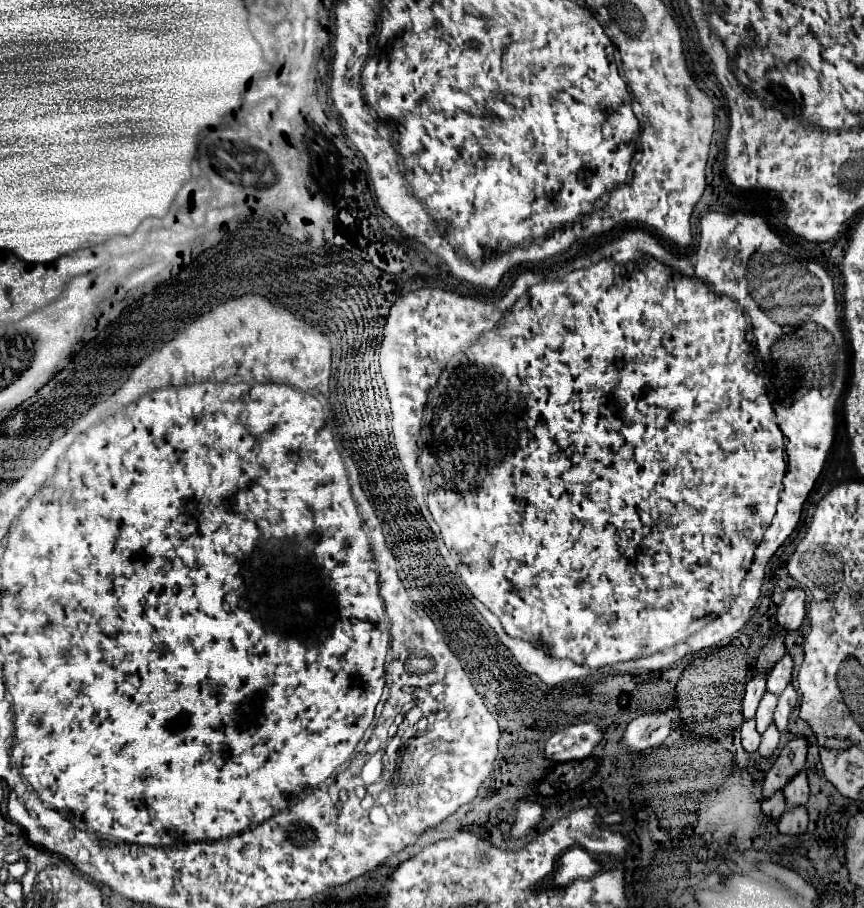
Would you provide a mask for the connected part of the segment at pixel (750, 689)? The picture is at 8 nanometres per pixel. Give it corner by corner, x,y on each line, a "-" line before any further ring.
755,672
753,678
745,686
745,696
743,696
743,716
753,718
757,710
757,702
761,700
761,694
765,692
765,672

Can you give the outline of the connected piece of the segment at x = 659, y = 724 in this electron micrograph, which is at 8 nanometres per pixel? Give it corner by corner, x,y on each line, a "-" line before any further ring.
643,714
627,724
619,744
633,752
647,750
659,746
669,736
669,730
671,730
671,720
665,714
657,716

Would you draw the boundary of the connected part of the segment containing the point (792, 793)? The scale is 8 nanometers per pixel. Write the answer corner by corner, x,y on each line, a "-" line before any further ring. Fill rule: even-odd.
801,770
799,774
795,774
789,784
785,784
783,788
783,794
785,794
785,800
787,804
793,804
793,806
799,806
799,804
807,804
807,798
809,798
809,786
807,786
807,772

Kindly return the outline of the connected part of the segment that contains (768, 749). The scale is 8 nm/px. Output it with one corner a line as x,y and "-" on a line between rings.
771,724
767,730
765,730
765,734
761,736
761,746
759,746
759,752
761,752
761,756
771,756
775,750
777,750
777,746
779,746
779,730
777,730
777,726
775,724

